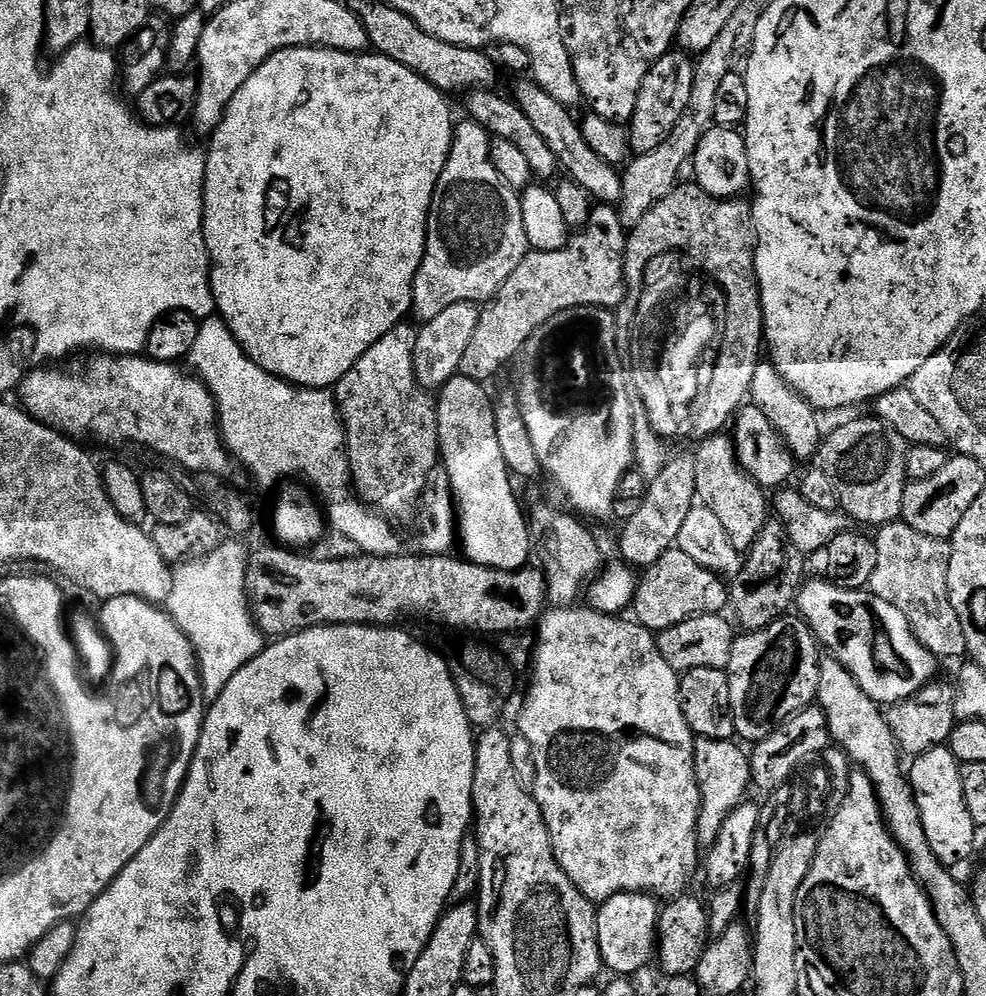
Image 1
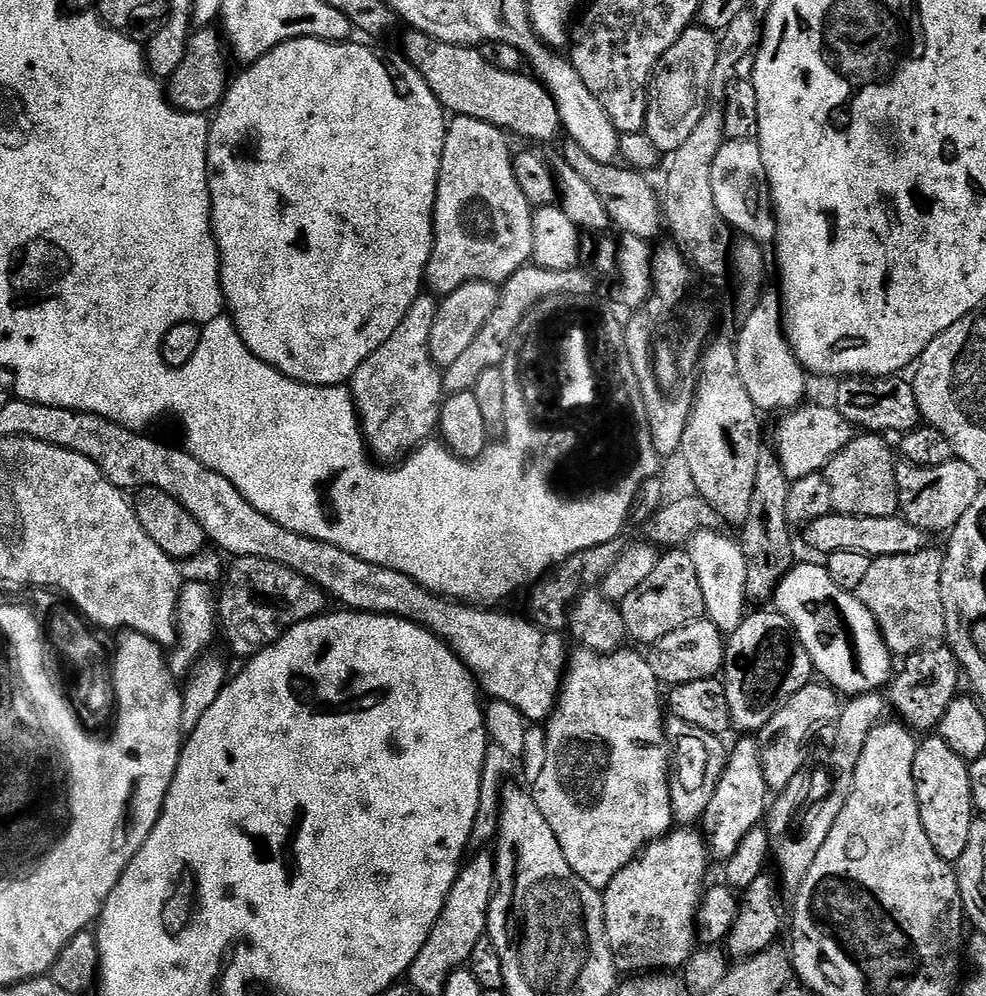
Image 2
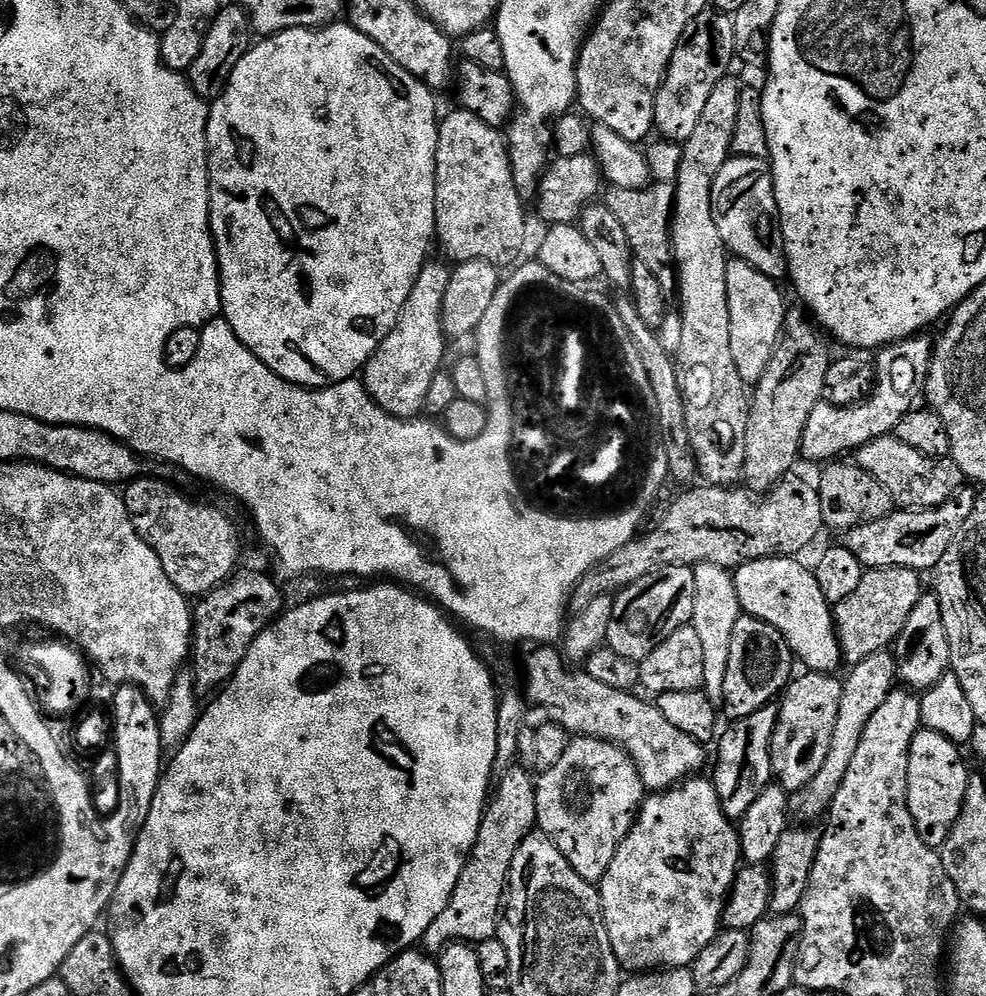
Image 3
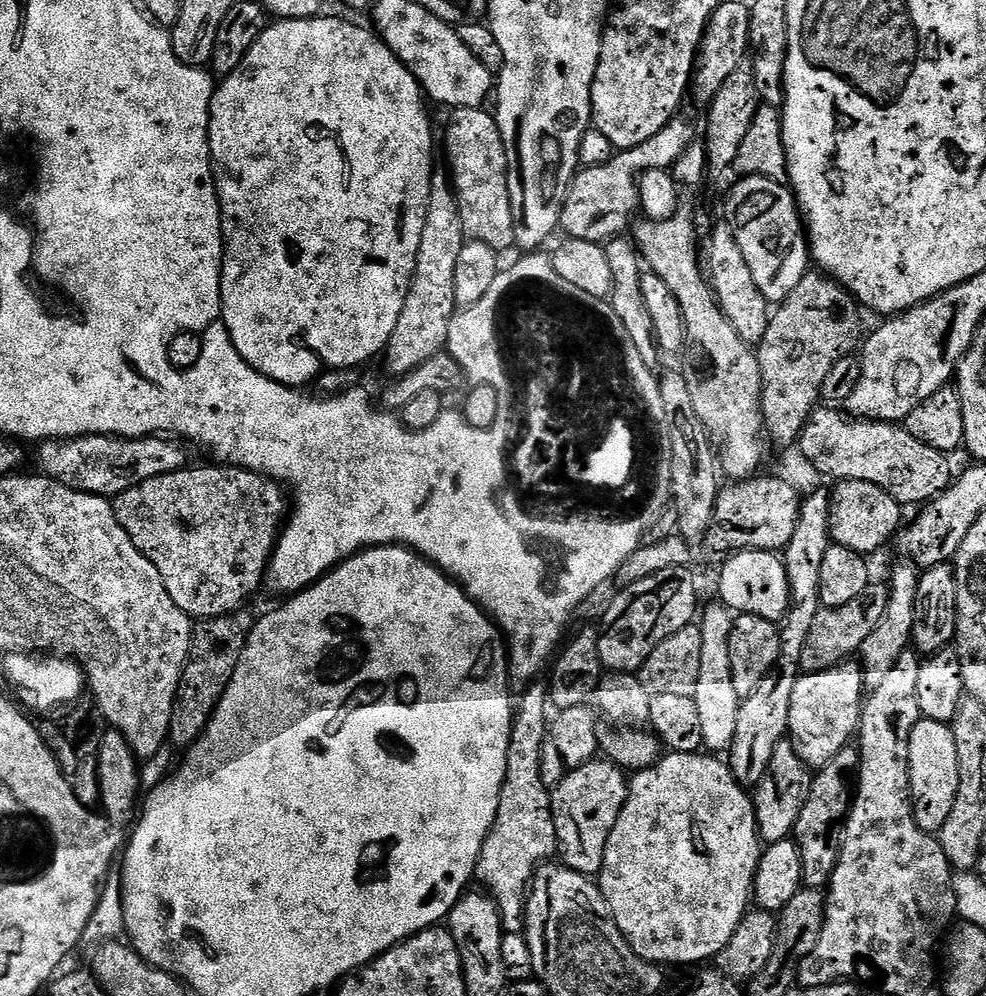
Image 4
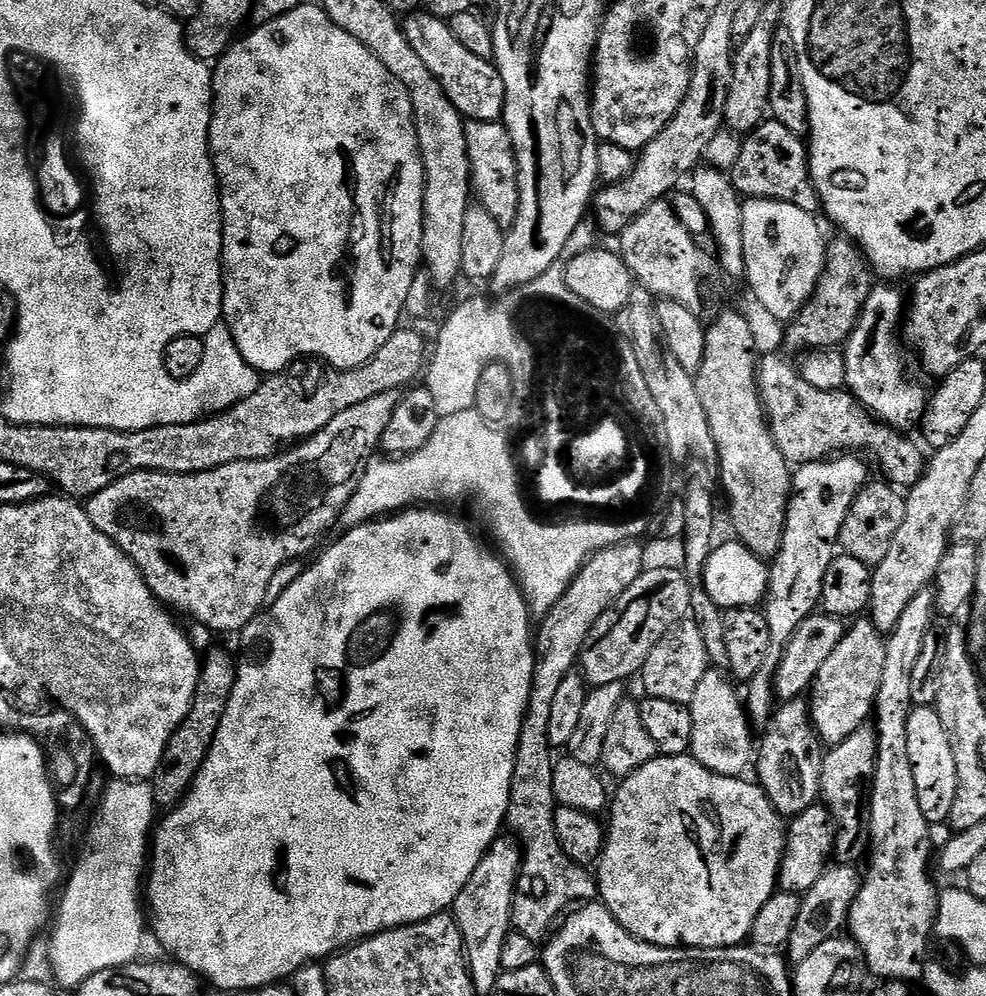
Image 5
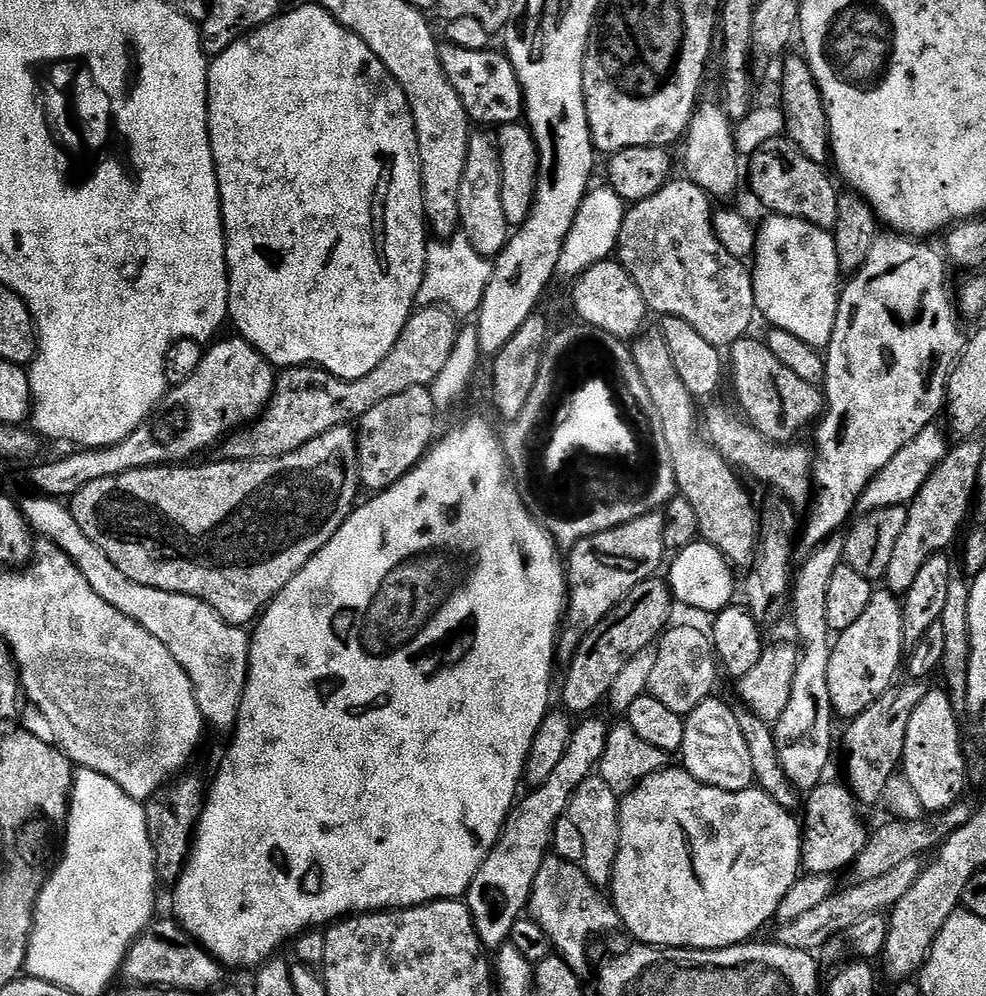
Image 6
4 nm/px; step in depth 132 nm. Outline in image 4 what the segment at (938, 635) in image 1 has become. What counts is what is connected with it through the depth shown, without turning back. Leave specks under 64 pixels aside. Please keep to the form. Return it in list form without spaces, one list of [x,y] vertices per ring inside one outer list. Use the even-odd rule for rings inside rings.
[[[872,582],[865,592],[854,598],[854,602],[846,602],[846,606],[821,607],[814,618],[814,626],[810,626],[810,638],[806,638],[806,646],[802,650],[801,673],[821,672],[855,657],[859,653],[862,642],[866,642],[866,638],[874,634],[874,626],[882,622],[882,614],[886,614],[887,605],[887,587],[883,583]]]

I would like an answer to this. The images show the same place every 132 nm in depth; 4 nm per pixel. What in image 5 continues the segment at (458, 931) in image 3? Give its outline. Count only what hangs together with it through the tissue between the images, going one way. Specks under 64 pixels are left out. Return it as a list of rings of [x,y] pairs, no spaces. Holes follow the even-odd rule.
[[[625,542],[615,544],[609,548],[598,550],[593,556],[589,556],[588,561],[580,567],[580,572],[570,582],[566,594],[554,602],[554,606],[539,621],[540,629],[534,632],[534,651],[536,654],[536,665],[532,675],[532,685],[530,686],[530,698],[524,711],[524,721],[522,730],[518,738],[518,750],[516,751],[516,761],[514,762],[514,778],[512,779],[512,793],[508,803],[508,815],[506,817],[507,827],[512,827],[511,835],[517,841],[522,842],[522,855],[520,858],[520,877],[516,879],[516,893],[512,903],[512,928],[517,932],[526,934],[530,942],[543,945],[551,937],[558,921],[573,906],[579,906],[585,902],[592,902],[598,896],[598,880],[592,876],[587,867],[583,864],[576,864],[562,850],[562,846],[556,837],[556,809],[558,807],[554,794],[554,774],[552,767],[554,763],[554,749],[550,742],[550,713],[554,706],[554,697],[561,682],[566,682],[566,678],[577,667],[580,659],[580,651],[598,618],[610,610],[618,598],[622,598],[624,591],[630,587],[644,571],[642,554],[644,544],[638,542]]]

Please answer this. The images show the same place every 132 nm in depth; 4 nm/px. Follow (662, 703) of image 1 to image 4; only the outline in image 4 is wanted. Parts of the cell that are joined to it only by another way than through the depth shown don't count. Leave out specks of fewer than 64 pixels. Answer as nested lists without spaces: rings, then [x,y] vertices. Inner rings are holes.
[[[597,758],[571,769],[559,785],[551,789],[552,817],[556,827],[559,855],[567,867],[589,878],[602,870],[606,854],[606,842],[610,842],[610,830],[622,814],[622,806],[628,797],[629,777],[607,758]]]

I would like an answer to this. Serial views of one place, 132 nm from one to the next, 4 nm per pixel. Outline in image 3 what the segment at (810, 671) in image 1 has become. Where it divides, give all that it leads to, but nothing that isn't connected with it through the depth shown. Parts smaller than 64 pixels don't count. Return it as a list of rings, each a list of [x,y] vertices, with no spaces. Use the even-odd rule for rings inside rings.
[[[747,614],[741,615],[734,626],[730,646],[730,666],[726,670],[726,682],[722,704],[728,707],[732,720],[741,720],[754,710],[762,710],[773,703],[793,679],[794,653],[783,636],[770,622],[762,622]]]

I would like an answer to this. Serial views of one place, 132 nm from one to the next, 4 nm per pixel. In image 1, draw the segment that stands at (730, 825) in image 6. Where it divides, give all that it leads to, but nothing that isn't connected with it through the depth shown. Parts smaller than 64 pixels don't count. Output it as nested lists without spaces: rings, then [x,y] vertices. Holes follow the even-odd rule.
[[[623,892],[614,898],[603,901],[596,910],[596,925],[598,926],[598,950],[600,951],[600,963],[620,978],[635,977],[635,972],[640,972],[648,963],[653,963],[658,952],[656,928],[660,925],[660,913],[662,911],[657,897],[643,892]]]

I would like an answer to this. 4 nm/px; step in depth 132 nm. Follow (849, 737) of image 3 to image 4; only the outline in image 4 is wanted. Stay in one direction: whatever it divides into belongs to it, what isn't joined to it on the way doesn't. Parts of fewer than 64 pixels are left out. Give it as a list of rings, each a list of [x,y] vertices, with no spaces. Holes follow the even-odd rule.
[[[900,562],[900,565],[892,572],[892,581],[887,581],[888,605],[886,614],[882,614],[882,622],[874,626],[874,634],[862,642],[858,653],[859,663],[864,669],[864,687],[869,693],[878,690],[882,682],[889,676],[890,670],[894,670],[894,664],[898,658],[902,658],[904,652],[909,651],[912,644],[912,631],[914,630],[914,602],[918,598],[918,582],[920,572],[911,562]]]

